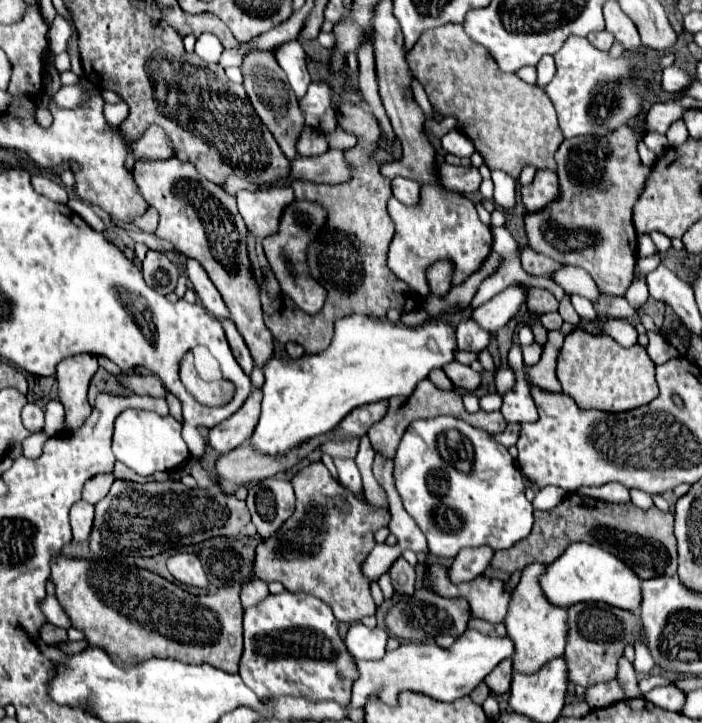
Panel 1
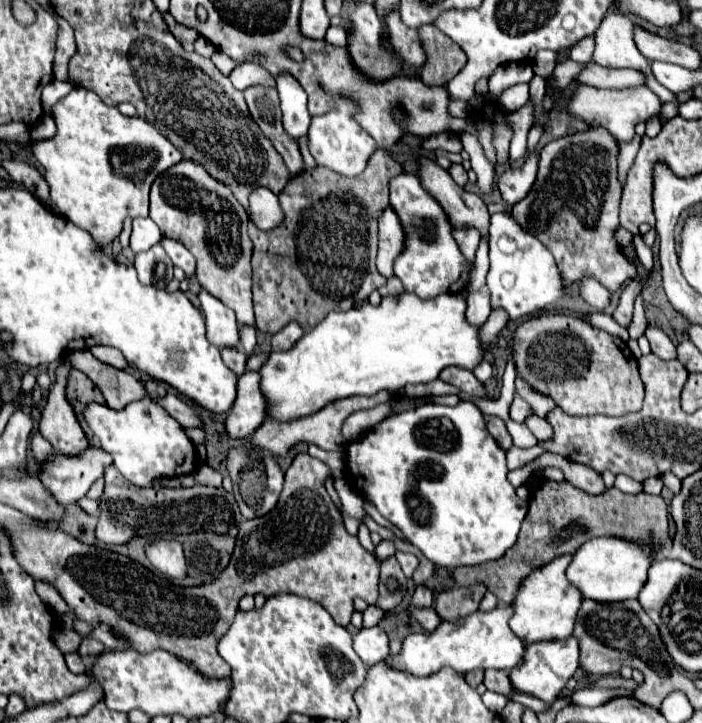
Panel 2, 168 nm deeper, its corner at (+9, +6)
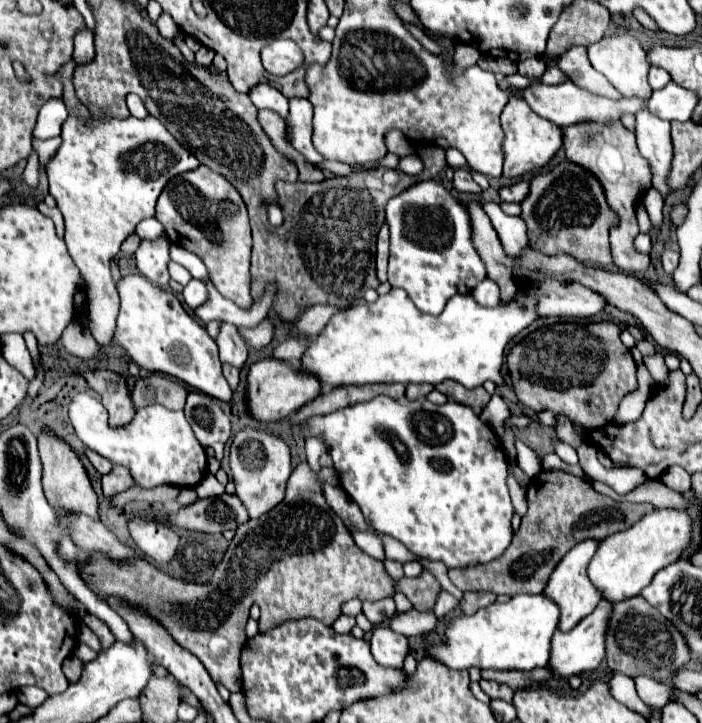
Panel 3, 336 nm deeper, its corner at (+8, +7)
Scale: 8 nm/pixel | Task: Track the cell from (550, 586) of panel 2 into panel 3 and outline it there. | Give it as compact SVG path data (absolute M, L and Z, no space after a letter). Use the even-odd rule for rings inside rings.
M584 540L584 542L578 542L562 560L560 564L556 566L556 570L552 572L550 580L548 580L548 586L544 588L544 594L548 598L552 598L558 608L560 608L560 622L558 622L558 628L560 630L572 630L582 618L586 618L590 612L594 612L594 608L598 606L598 602L602 600L602 594L594 588L594 584L590 584L590 578L586 576L586 568L594 556L594 552L598 550L598 544L600 540Z

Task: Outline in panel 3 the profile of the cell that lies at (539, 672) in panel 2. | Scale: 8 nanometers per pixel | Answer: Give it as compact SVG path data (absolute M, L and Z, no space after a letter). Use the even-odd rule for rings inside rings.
M602 600L596 610L586 616L576 628L562 632L556 630L554 638L552 638L552 656L550 656L550 666L552 670L562 676L568 678L572 674L582 674L586 670L594 670L600 666L600 662L606 656L606 644L604 644L604 636L606 636L606 624L610 620L610 612L612 612L612 602Z

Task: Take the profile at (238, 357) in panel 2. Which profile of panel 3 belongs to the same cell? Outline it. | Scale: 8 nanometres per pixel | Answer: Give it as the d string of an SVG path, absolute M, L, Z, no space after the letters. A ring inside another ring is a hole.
M224 364L222 374L224 374L224 378L228 380L230 388L232 388L232 390L236 390L236 386L238 386L238 382L240 382L240 370L238 370L238 368L234 368L234 366L230 366L230 364Z

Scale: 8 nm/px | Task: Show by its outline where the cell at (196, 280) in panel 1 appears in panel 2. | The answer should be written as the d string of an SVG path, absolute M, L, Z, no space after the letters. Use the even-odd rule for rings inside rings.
M203 287L199 289L199 301L207 323L207 339L217 347L237 347L239 331L233 309L225 307L219 299L211 297Z

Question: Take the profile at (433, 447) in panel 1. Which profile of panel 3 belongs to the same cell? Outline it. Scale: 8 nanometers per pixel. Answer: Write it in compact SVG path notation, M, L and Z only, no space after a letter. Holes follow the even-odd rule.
M376 396L368 402L354 404L354 406L342 408L338 412L326 414L326 416L312 416L310 420L304 420L300 424L300 436L304 440L320 438L324 442L326 452L330 454L330 458L334 462L334 470L338 474L340 486L360 506L366 522L372 526L372 530L402 542L410 552L414 552L422 558L428 558L428 560L442 560L448 568L466 568L472 564L486 564L486 562L498 558L508 548L508 544L512 540L510 520L512 520L514 512L512 512L512 504L510 504L510 496L508 496L508 488L506 488L506 478L508 478L506 456L504 456L504 452L500 448L500 440L494 436L494 432L490 432L490 428L486 424L482 424L482 420L468 406L458 404L458 402L446 402L442 406L436 406L436 404L428 402L426 398L402 402L402 400L394 400L390 396Z

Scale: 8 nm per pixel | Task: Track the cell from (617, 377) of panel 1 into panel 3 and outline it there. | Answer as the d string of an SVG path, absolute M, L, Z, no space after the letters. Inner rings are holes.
M614 322L590 326L554 324L540 328L516 344L508 356L508 370L520 404L534 412L552 410L588 430L612 422L620 400L638 388L636 362L620 340L622 328Z

